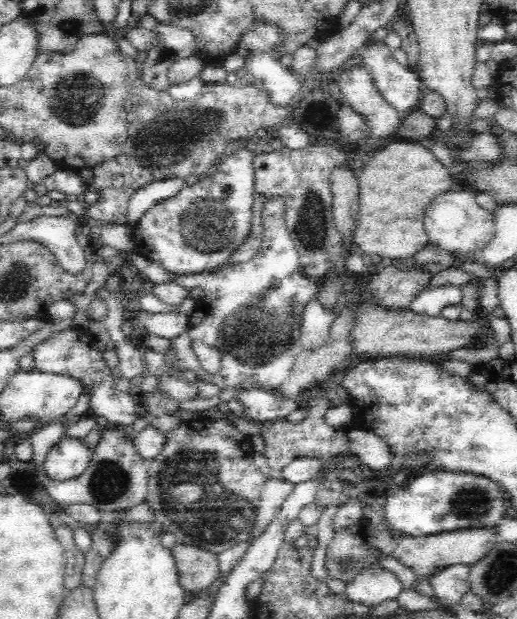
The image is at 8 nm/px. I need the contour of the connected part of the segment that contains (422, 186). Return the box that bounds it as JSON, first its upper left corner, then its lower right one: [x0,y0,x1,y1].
[354,140,456,262]

